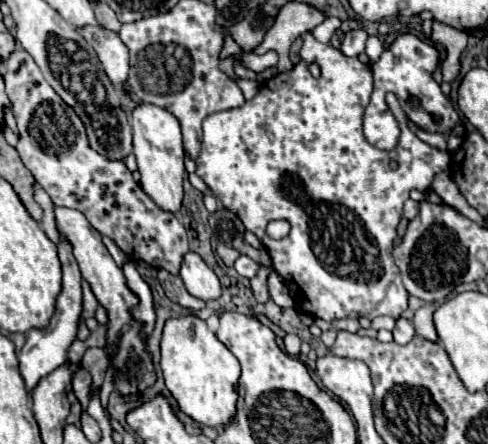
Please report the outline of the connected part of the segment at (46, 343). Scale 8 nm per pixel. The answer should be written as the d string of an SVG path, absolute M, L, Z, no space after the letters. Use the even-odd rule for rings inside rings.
M60 238L58 244L58 252L60 252L60 262L62 262L62 292L58 296L56 302L56 312L50 318L50 324L42 330L30 330L24 348L18 354L18 362L20 362L20 374L26 382L26 390L28 394L32 394L32 390L36 388L36 384L40 382L40 378L48 376L52 370L56 370L60 364L66 362L68 358L68 348L70 344L76 340L78 334L78 324L82 320L82 274L80 274L80 266L72 254L72 246L68 246L68 242L64 242L64 238Z

